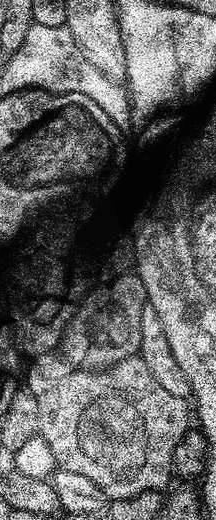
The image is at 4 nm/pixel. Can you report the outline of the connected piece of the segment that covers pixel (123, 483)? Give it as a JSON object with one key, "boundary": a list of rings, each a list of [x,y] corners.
{"boundary":[[[38,356],[34,360],[34,365],[30,368],[30,373],[26,376],[25,387],[32,394],[32,398],[36,398],[36,410],[38,411],[38,432],[42,436],[44,442],[48,444],[48,449],[52,450],[54,455],[54,463],[64,470],[72,470],[76,474],[84,474],[84,478],[89,478],[91,482],[96,482],[96,486],[103,494],[103,497],[110,500],[127,500],[141,492],[158,492],[169,482],[172,477],[172,465],[174,463],[174,451],[180,442],[180,438],[184,438],[186,433],[192,428],[192,408],[183,397],[176,394],[168,394],[168,390],[164,390],[164,386],[160,386],[160,382],[156,382],[156,378],[152,378],[152,370],[148,370],[148,366],[140,358],[131,358],[128,360],[120,360],[109,366],[103,367],[98,372],[85,372],[82,368],[73,368],[69,364],[69,359],[61,360],[58,356]]]}

